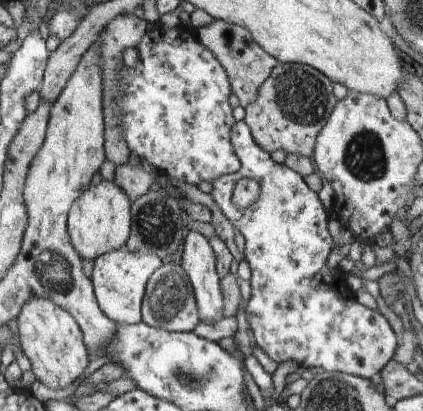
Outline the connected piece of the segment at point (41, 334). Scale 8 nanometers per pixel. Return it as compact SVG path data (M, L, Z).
M31 298L22 305L17 316L20 344L25 356L31 362L31 371L35 378L53 390L65 390L69 386L59 386L59 382L53 380L53 374L71 372L73 376L79 376L87 368L87 350L83 344L83 334L79 330L78 321L70 311L63 310L51 299Z

